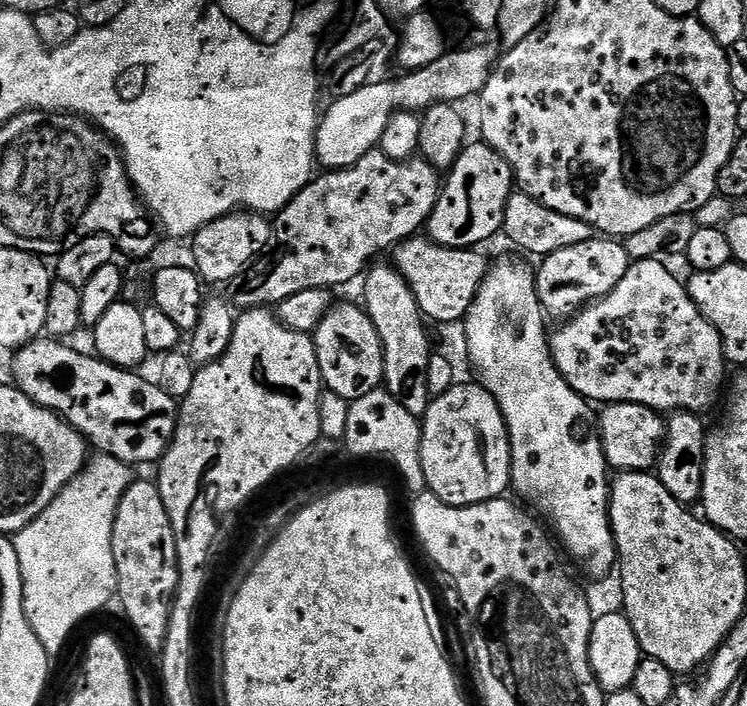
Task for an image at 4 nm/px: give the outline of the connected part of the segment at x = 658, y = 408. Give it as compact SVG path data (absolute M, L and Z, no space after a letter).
M660 258L631 261L626 278L610 294L581 308L575 316L563 321L556 333L551 333L552 357L562 378L585 400L600 406L641 404L661 414L704 414L716 399L721 399L726 384L722 338L690 298L685 281L679 280L664 262Z

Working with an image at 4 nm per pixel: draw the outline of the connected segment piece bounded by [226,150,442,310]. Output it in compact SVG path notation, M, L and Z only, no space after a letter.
M373 150L362 158L358 158L358 162L354 162L352 168L337 168L335 170L325 171L323 174L317 175L308 181L308 185L295 196L290 203L283 208L281 212L275 213L274 216L274 239L267 249L260 253L251 264L248 265L246 271L238 274L238 278L234 278L226 286L226 299L233 308L237 310L247 310L250 308L268 308L269 306L278 306L286 298L290 298L290 294L298 294L302 290L318 290L326 288L329 290L337 290L343 284L348 284L351 280L359 281L365 275L366 269L377 259L379 252L395 249L397 244L401 244L403 240L410 240L417 235L427 225L430 214L434 210L434 206L438 202L442 191L441 173L429 162L423 158L413 158L411 160L395 160L390 158L384 152Z

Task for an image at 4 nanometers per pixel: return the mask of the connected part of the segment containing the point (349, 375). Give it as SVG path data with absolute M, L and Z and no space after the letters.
M333 305L312 334L323 385L350 402L377 391L384 379L384 351L374 324L363 307Z

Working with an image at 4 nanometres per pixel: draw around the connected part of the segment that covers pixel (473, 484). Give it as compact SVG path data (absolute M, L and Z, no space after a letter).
M479 382L455 383L446 394L435 397L422 417L420 430L422 470L426 474L427 491L433 492L442 502L455 508L474 506L482 502L499 500L509 491L512 483L512 447L504 415L498 402Z

